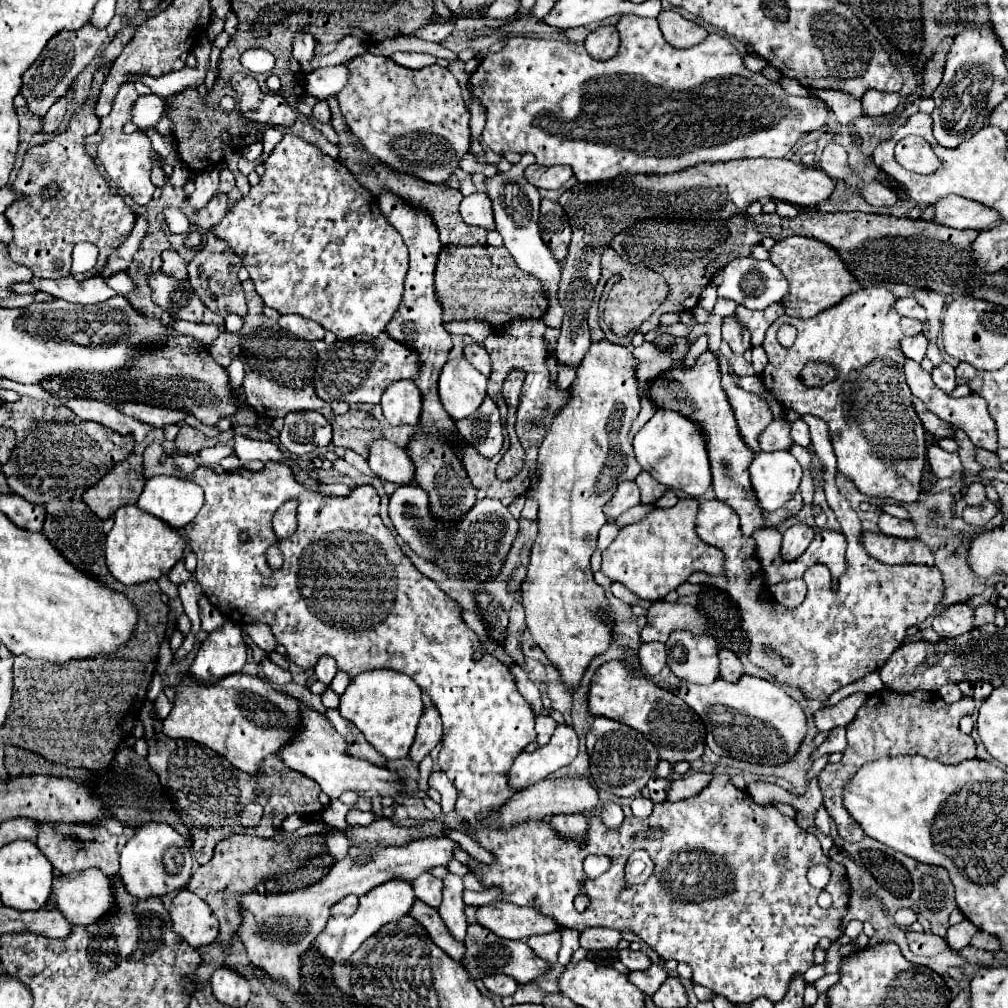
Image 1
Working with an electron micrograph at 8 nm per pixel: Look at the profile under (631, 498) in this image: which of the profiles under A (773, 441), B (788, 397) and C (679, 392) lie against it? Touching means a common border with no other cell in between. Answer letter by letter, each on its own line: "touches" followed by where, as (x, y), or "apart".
A: apart
B: apart
C: apart

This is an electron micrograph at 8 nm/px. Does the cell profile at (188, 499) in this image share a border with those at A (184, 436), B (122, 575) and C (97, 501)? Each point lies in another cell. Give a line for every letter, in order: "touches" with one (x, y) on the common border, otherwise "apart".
A: apart
B: touches (156, 516)
C: touches (141, 491)

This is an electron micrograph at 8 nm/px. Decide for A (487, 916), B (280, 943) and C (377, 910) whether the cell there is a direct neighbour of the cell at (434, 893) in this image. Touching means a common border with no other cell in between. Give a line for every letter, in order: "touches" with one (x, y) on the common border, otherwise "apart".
A: apart
B: touches (419, 875)
C: touches (413, 890)

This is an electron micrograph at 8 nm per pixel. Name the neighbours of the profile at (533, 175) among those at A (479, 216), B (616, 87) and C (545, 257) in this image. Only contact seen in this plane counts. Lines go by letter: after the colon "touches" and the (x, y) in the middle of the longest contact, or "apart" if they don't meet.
A: apart
B: touches (557, 164)
C: touches (527, 179)

